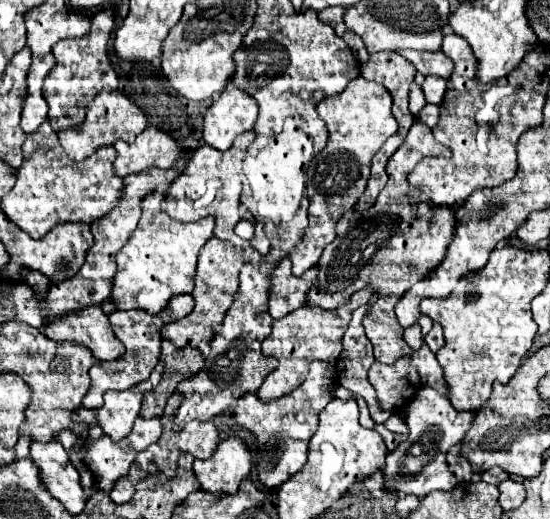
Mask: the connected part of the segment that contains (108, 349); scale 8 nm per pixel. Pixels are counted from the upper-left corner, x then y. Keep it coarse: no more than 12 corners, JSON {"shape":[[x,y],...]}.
{"shape":[[101,306],[47,320],[43,334],[97,360],[123,356]]}

